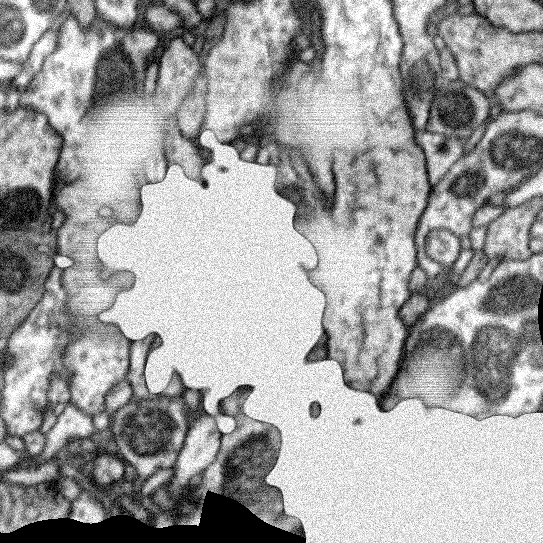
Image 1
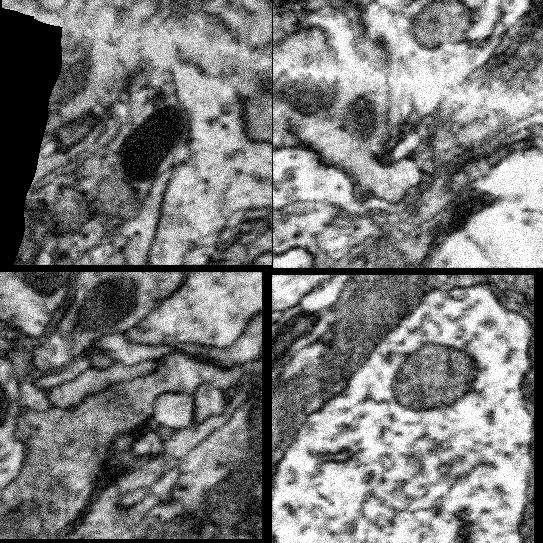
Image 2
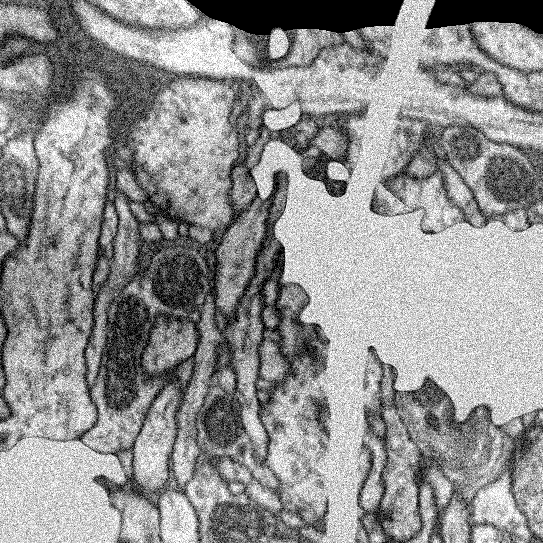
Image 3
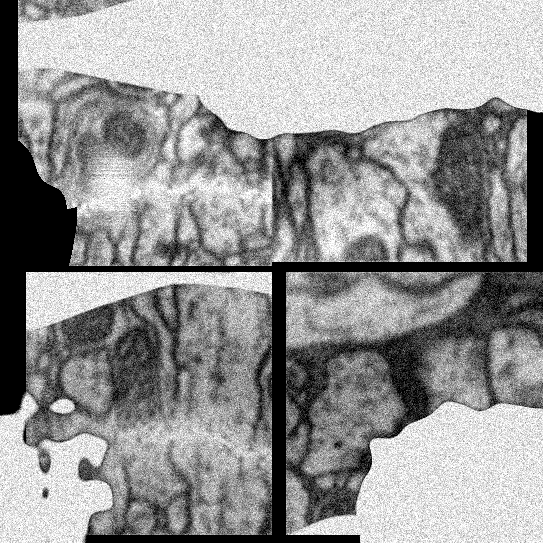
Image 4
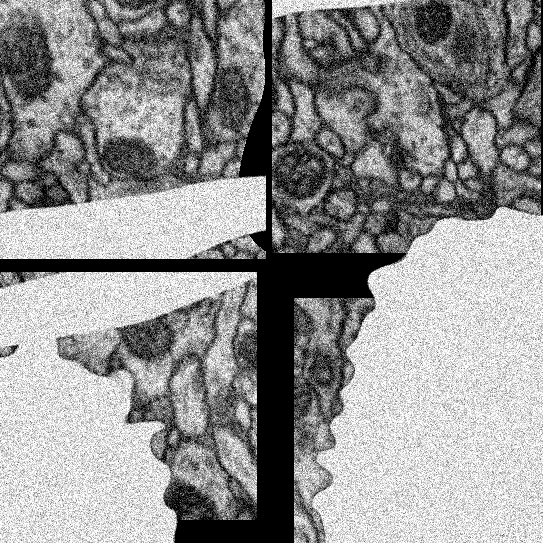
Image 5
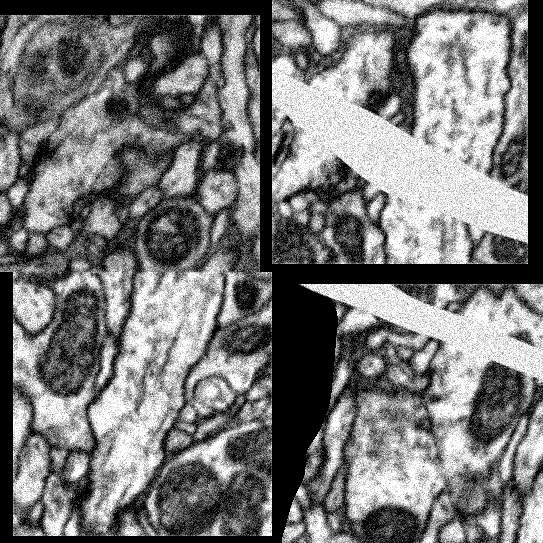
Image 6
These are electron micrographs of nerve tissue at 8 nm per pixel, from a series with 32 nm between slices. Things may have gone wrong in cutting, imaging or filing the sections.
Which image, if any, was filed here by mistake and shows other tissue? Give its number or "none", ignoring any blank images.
2

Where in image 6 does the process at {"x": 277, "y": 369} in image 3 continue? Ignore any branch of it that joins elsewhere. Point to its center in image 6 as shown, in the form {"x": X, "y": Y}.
{"x": 189, "y": 79}

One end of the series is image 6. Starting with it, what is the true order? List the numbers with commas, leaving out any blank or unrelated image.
6, 5, 1, 4, 3

